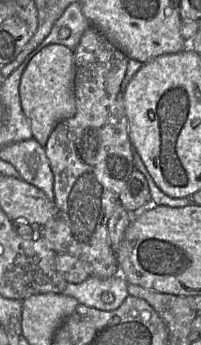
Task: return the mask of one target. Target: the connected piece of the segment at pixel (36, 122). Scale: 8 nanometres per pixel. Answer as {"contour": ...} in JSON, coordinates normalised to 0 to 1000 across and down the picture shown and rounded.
{"contour":[[[244,128],[139,180],[95,246],[109,319],[139,342],[164,400],[224,423],[274,365],[378,322],[373,180],[363,145],[303,128]]]}

